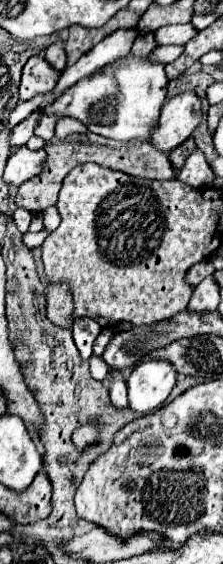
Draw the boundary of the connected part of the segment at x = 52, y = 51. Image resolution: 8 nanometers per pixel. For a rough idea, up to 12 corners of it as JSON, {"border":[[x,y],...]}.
{"border":[[57,41],[45,49],[45,59],[63,71],[67,57],[63,43]]}

